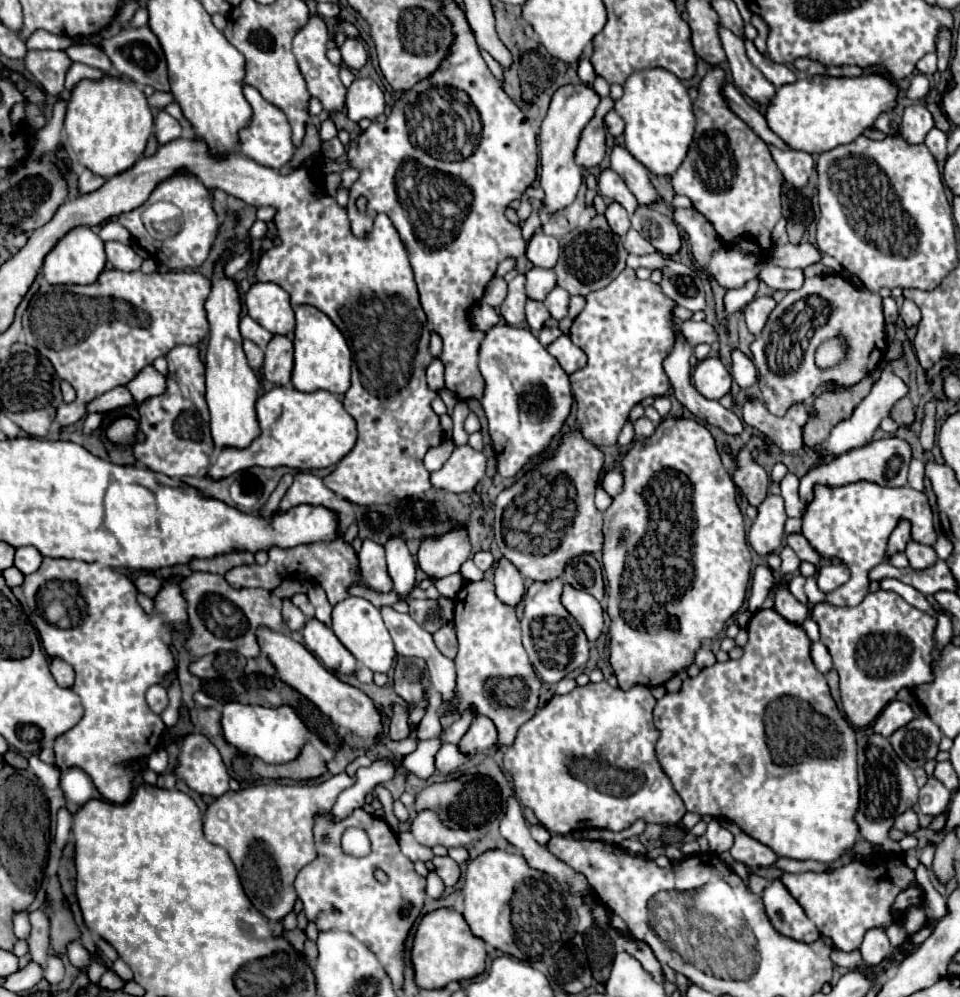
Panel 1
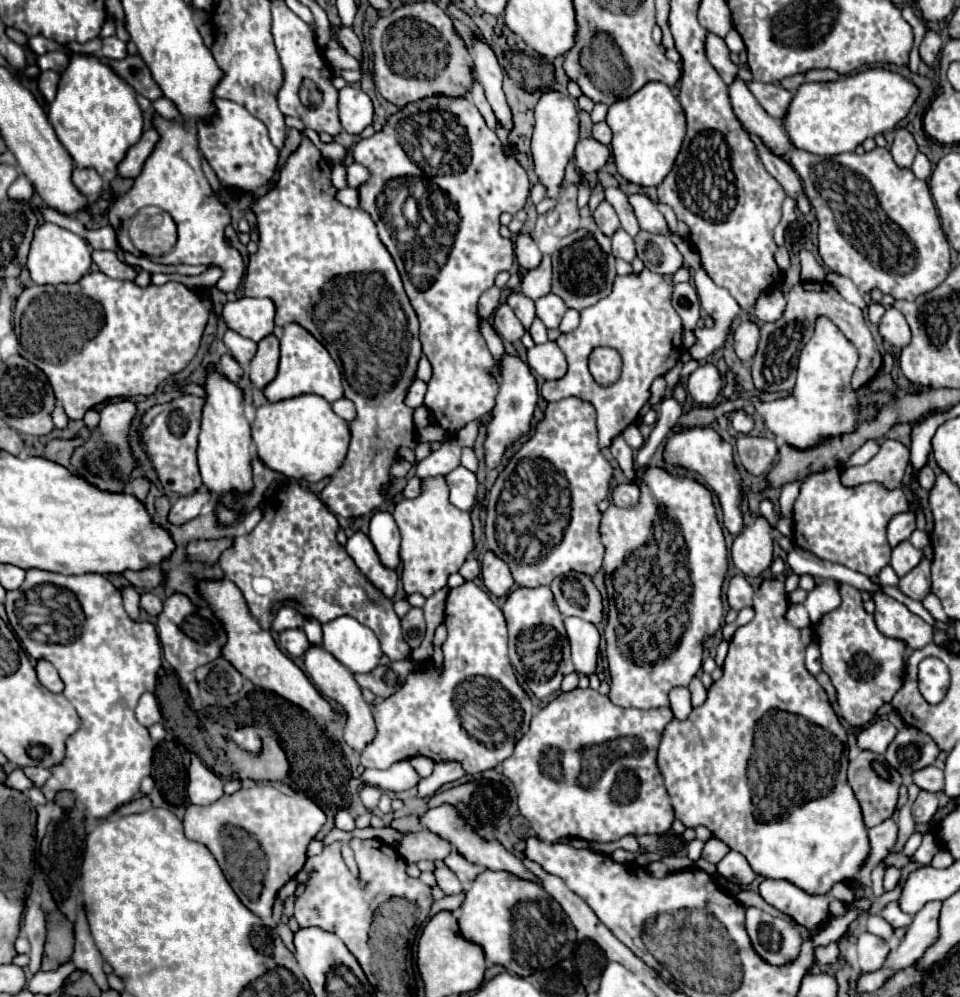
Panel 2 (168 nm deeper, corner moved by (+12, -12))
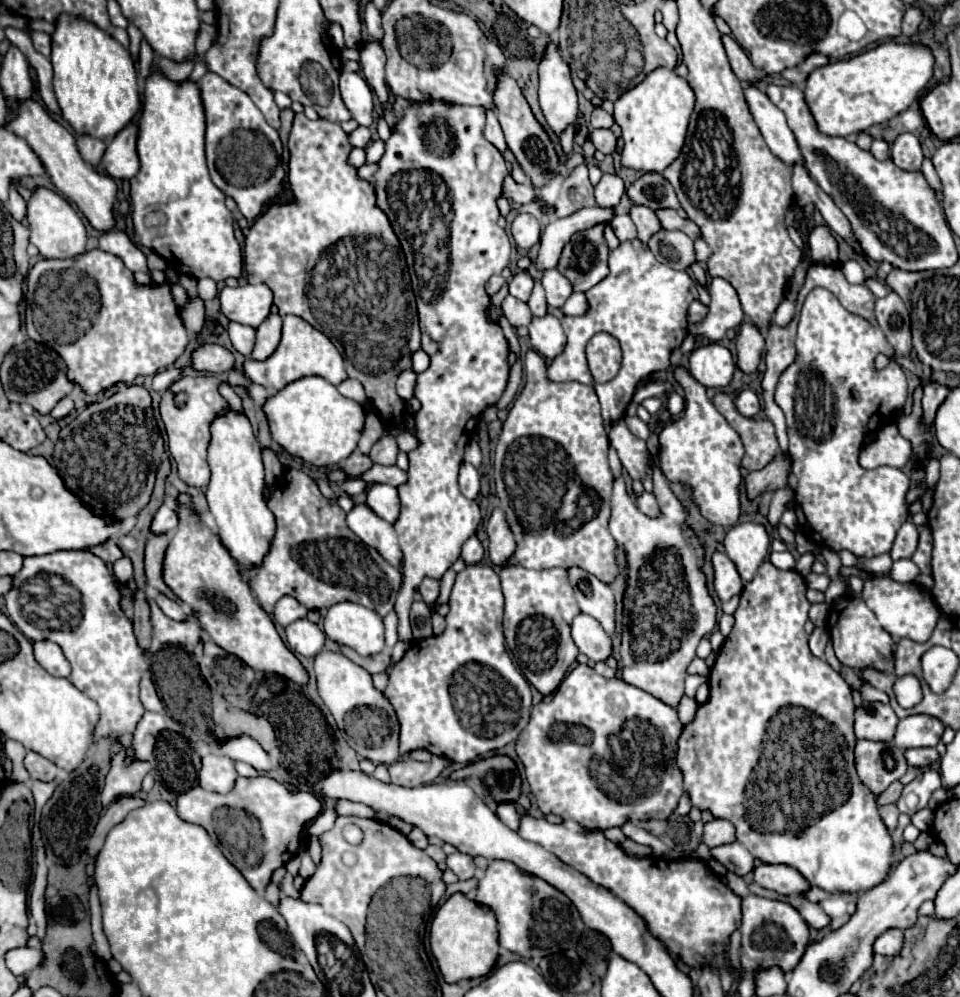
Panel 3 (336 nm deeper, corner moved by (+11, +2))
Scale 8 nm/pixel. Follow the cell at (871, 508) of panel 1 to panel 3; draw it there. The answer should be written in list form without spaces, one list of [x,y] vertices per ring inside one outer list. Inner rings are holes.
[[[812,289],[800,311],[798,335],[796,335],[796,361],[782,373],[776,385],[776,405],[786,415],[792,473],[798,479],[794,512],[800,531],[814,543],[832,551],[848,549],[856,557],[876,557],[890,553],[898,521],[898,469],[876,467],[862,469],[858,465],[858,453],[866,431],[874,431],[892,419],[892,411],[900,409],[908,395],[904,371],[894,361],[894,349],[886,341],[884,333],[870,321],[848,313],[840,301],[828,289]],[[884,353],[890,357],[886,369],[874,369],[874,357]]]

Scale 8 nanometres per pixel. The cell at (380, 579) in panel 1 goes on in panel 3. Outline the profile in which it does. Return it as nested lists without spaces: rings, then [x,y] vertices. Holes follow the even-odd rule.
[[[354,505],[348,513],[348,527],[360,537],[362,543],[374,547],[392,567],[400,565],[402,551],[398,547],[394,527],[382,521],[368,505]]]

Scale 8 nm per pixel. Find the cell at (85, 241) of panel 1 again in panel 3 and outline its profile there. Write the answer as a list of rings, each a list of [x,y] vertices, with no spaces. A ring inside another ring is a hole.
[[[36,189],[32,199],[28,201],[28,227],[30,227],[30,243],[34,243],[44,259],[72,259],[86,251],[86,227],[78,213],[70,207],[66,199],[50,189]]]

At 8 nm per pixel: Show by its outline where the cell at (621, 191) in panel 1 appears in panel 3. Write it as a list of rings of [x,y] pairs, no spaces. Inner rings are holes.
[[[632,205],[630,207],[630,217],[632,217],[632,221],[634,221],[634,225],[636,225],[637,229],[637,238],[640,241],[648,241],[658,229],[662,229],[660,225],[658,225],[658,219],[654,217],[654,211],[650,209],[650,207],[646,207],[646,205]]]

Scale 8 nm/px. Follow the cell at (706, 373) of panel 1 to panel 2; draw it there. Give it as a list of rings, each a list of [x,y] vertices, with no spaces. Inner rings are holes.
[[[701,363],[687,379],[687,391],[697,405],[713,405],[723,387],[723,377],[719,369],[711,363]]]

